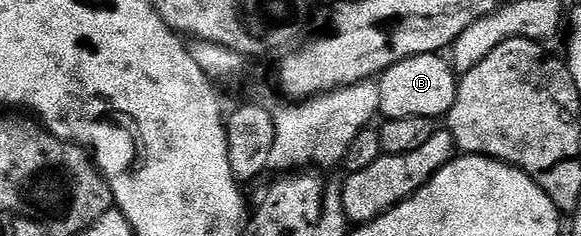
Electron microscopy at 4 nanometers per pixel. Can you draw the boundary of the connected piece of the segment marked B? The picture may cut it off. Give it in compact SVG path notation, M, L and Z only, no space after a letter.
M443 55L411 56L399 60L381 72L378 77L380 85L380 112L387 119L410 118L411 116L447 117L450 106L454 106L457 73Z

